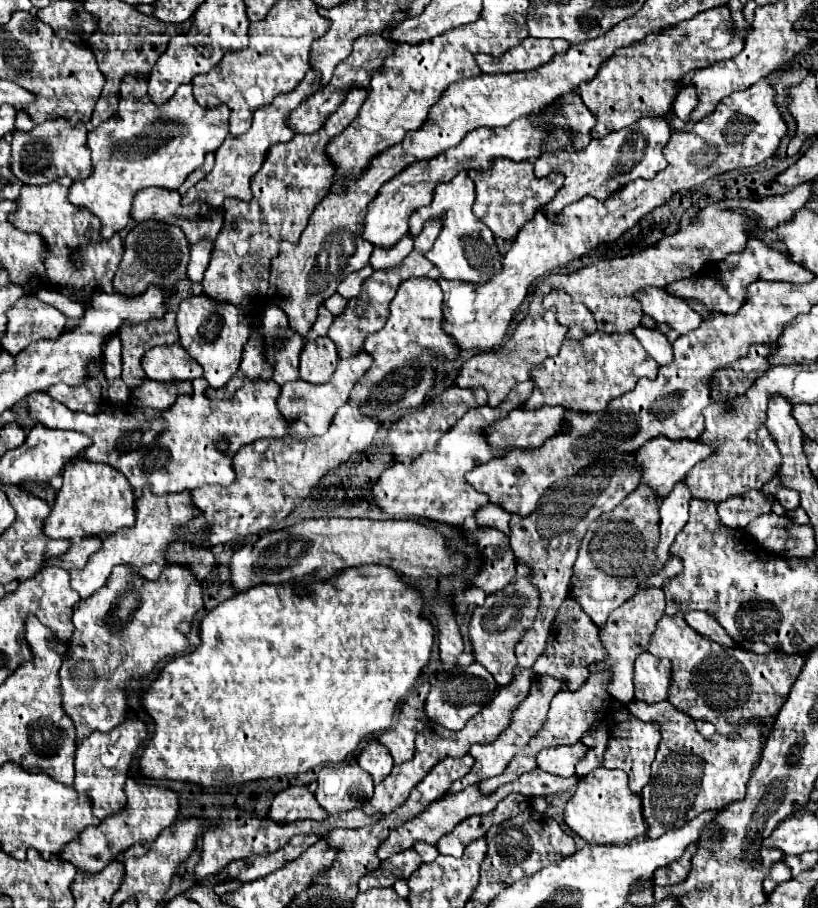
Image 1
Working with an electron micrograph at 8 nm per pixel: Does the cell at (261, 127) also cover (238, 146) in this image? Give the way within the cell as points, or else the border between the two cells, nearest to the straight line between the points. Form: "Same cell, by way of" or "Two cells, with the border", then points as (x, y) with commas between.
Same cell, by way of (248, 140)

